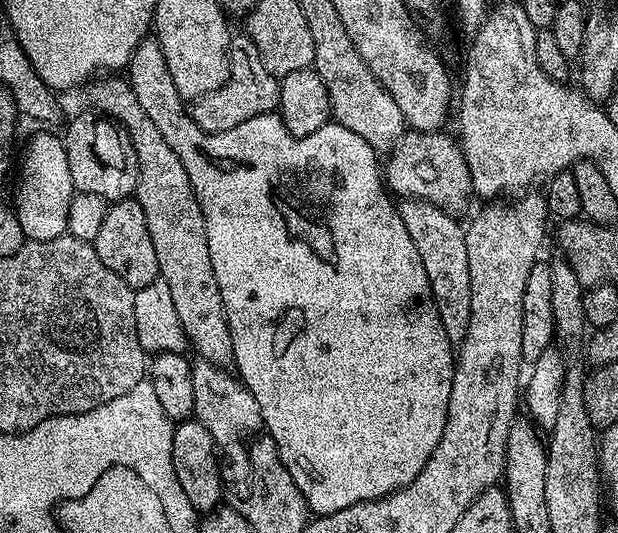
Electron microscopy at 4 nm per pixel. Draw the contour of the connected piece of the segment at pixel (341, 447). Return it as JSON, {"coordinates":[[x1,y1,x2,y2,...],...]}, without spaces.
{"coordinates":[[154,23,141,27,125,52,124,59,126,61,124,69,122,69,122,76,130,83,130,87,134,87,138,99,142,99,146,111,150,111,150,116,154,119,154,123,158,123,160,130,165,133,166,139,170,139,170,143,174,143,174,147,178,147,178,155,182,155,182,159,186,163,186,171,190,171,190,183,194,183,194,195,198,199,198,207,202,211,202,223,206,231,206,247,210,247,210,267,214,267,214,283,218,283,218,295,222,295,222,307,226,311,226,323,230,327,230,339,234,343,234,355,238,359,240,377,242,381,248,384,249,390,247,389,247,392,262,411,262,415,266,415,268,433,278,443,278,447,282,451,282,459,286,459,286,467,290,467,294,479,300,484,302,491,306,493,309,500,312,501,313,510,320,515,333,513,358,499,372,497,380,489,415,471,420,460,426,455,430,443,434,443,434,435,438,435,438,431,442,427,442,419,446,411,446,399,452,382,454,334,448,330,446,323,442,323,442,318,438,316,438,311,434,308,434,299,430,299,430,279,426,275,426,266,422,263,422,255,418,255,418,247,414,247,410,235,406,235,406,227,402,227,402,219,398,219,398,211,394,211,394,203,390,203,388,198,385,182,380,182,380,173,376,170,377,154,373,153,372,148,366,143,366,139,362,139,362,135,358,135,358,131,350,131,350,127,343,125,339,119,327,121,313,129,297,131,290,127,290,123,279,108,262,111,262,115,250,115,250,119,242,119,242,123,234,123,234,127,207,129,205,125,200,124,197,114,189,106,185,105,184,100,178,95,178,91,174,91,174,79,170,79,170,63,166,63,166,51,162,47,160,32]]}

